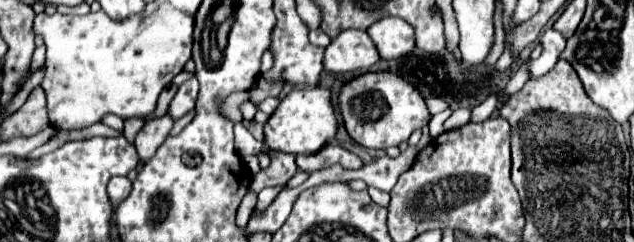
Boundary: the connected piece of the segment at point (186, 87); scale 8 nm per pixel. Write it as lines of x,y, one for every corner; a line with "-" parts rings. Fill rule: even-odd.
195,77
185,81
179,87
175,99
169,105
169,113
173,115
173,119
179,119
179,117
183,117
185,113
189,113
193,109
195,101
197,101
197,93
199,93
199,81

